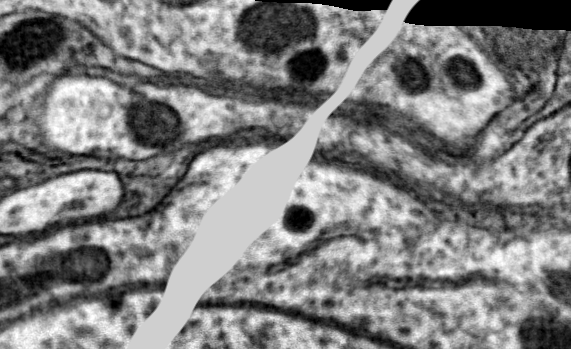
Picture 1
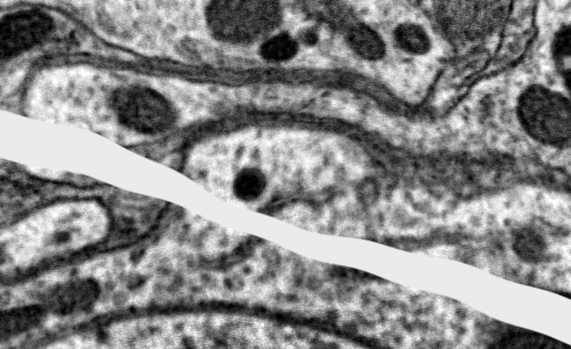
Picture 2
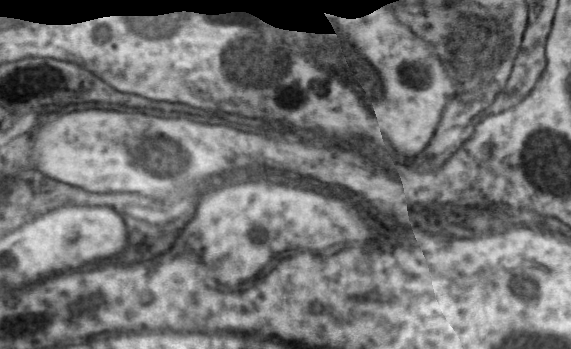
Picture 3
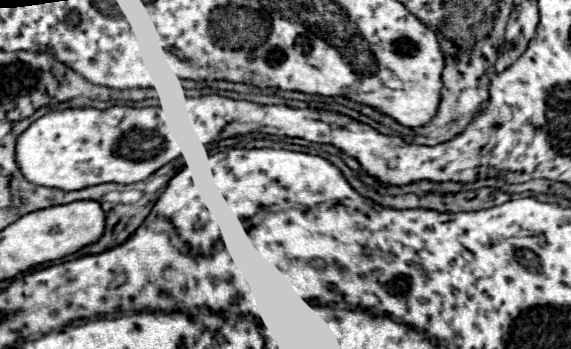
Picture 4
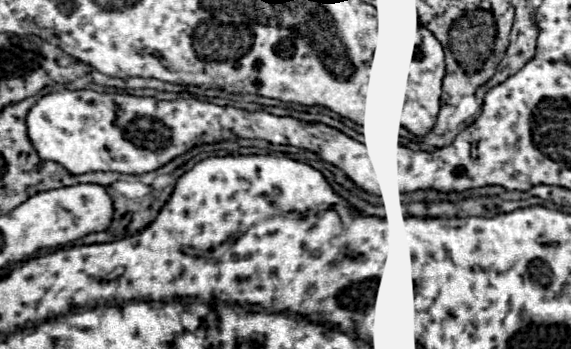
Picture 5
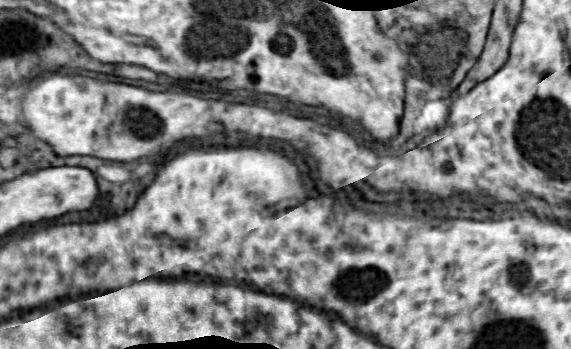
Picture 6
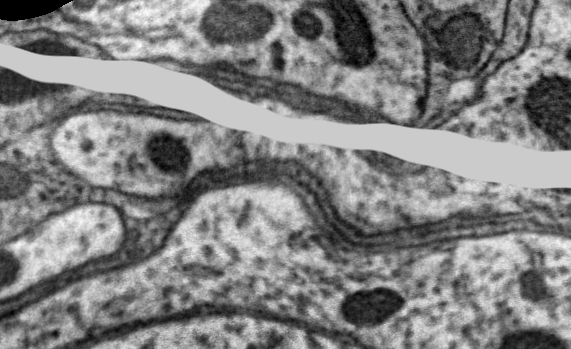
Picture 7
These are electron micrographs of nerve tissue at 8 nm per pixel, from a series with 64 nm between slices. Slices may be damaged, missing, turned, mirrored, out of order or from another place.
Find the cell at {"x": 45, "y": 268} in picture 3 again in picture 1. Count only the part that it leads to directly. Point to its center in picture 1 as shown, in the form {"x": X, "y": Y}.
{"x": 82, "y": 194}

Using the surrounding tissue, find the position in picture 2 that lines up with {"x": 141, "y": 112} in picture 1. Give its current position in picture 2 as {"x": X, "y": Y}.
{"x": 123, "y": 95}

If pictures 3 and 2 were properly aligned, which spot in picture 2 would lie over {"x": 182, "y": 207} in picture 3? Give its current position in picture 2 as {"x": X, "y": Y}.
{"x": 172, "y": 160}

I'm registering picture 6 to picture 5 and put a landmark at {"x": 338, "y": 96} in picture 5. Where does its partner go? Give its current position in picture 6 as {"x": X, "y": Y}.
{"x": 339, "y": 91}

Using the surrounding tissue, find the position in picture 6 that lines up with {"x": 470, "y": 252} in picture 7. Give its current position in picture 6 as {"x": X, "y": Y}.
{"x": 465, "y": 237}

